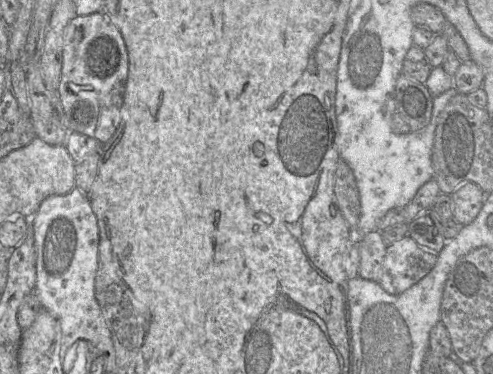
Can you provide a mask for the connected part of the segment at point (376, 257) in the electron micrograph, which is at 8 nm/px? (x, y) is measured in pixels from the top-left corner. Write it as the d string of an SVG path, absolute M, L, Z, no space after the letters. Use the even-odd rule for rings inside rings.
M377 230L357 237L359 249L359 273L362 279L379 284L387 246L383 242L381 232Z

